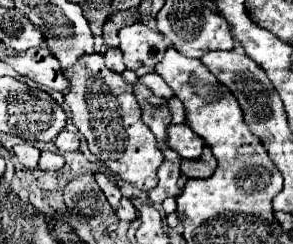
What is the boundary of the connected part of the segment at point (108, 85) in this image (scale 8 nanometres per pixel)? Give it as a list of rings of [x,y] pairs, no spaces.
[[[97,52],[85,54],[73,66],[63,68],[63,76],[71,82],[71,88],[65,94],[65,102],[69,104],[69,108],[73,112],[73,124],[85,136],[91,154],[95,154],[111,172],[119,174],[121,180],[131,182],[141,190],[155,188],[157,186],[157,168],[163,162],[163,152],[159,152],[157,138],[153,136],[149,126],[145,126],[145,122],[141,120],[141,108],[139,108],[137,98],[135,98],[135,94],[131,90],[131,84],[127,84],[121,74],[111,72],[105,66],[105,58],[101,54],[97,54]]]

